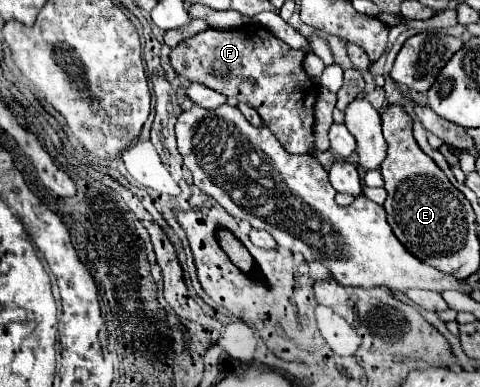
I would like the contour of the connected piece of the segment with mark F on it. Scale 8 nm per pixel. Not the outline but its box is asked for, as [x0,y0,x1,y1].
[169,23,319,153]

